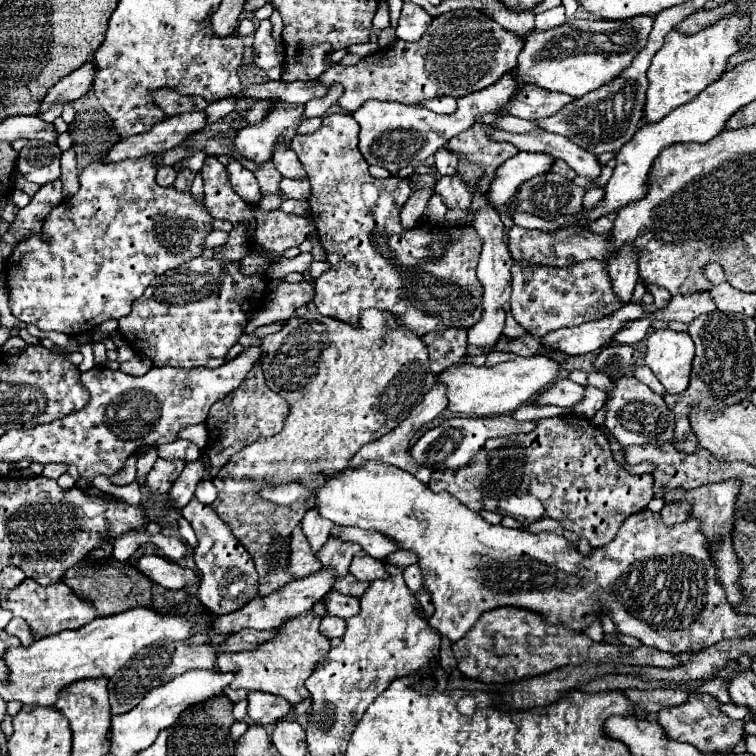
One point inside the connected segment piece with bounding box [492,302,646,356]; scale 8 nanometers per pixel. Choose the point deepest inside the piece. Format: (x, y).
(591, 336)

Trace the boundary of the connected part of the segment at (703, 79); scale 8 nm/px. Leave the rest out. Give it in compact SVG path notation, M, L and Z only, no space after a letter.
M732 14L726 20L720 20L718 24L708 26L694 36L682 36L676 30L670 32L664 40L664 46L654 54L652 64L648 68L648 92L644 106L646 122L654 124L662 120L674 108L690 102L708 84L718 80L724 74L730 56L740 50L738 36L744 34L746 30L748 30L748 16L740 18Z

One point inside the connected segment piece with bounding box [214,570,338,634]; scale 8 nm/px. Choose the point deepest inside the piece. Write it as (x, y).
(262, 613)

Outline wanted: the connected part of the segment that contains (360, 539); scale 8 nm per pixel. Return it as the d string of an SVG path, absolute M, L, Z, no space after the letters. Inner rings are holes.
M334 526L332 534L338 538L344 538L344 540L350 540L350 542L358 542L366 554L370 554L378 560L384 560L388 554L400 550L400 548L396 548L396 544L392 544L392 540L388 540L388 536L380 536L380 532L376 532L376 530Z

